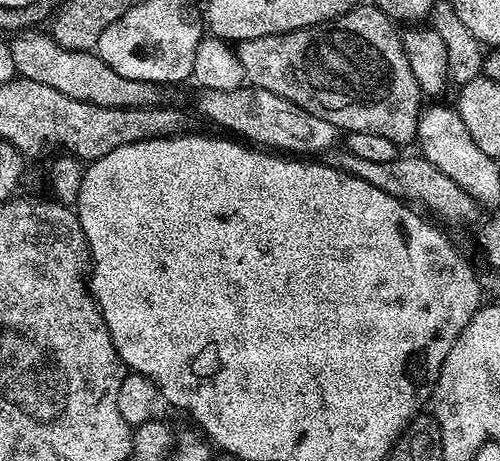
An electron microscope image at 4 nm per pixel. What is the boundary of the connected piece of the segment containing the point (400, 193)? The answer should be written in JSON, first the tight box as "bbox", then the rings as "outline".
{"bbox":[323,148,479,223],"outline":[[[334,148],[325,151],[323,161],[325,165],[335,168],[339,172],[355,176],[359,180],[367,180],[367,184],[375,184],[375,188],[387,192],[387,196],[400,198],[401,201],[410,203],[430,215],[438,214],[438,216],[433,216],[440,219],[442,223],[473,221],[476,223],[478,221],[479,203],[467,192],[463,192],[463,188],[459,188],[459,184],[455,184],[455,180],[451,180],[451,176],[439,172],[439,168],[435,168],[435,164],[431,164],[423,157],[399,156],[395,160],[387,160],[382,164],[371,160],[362,160],[360,156],[355,156],[350,150]]]}

